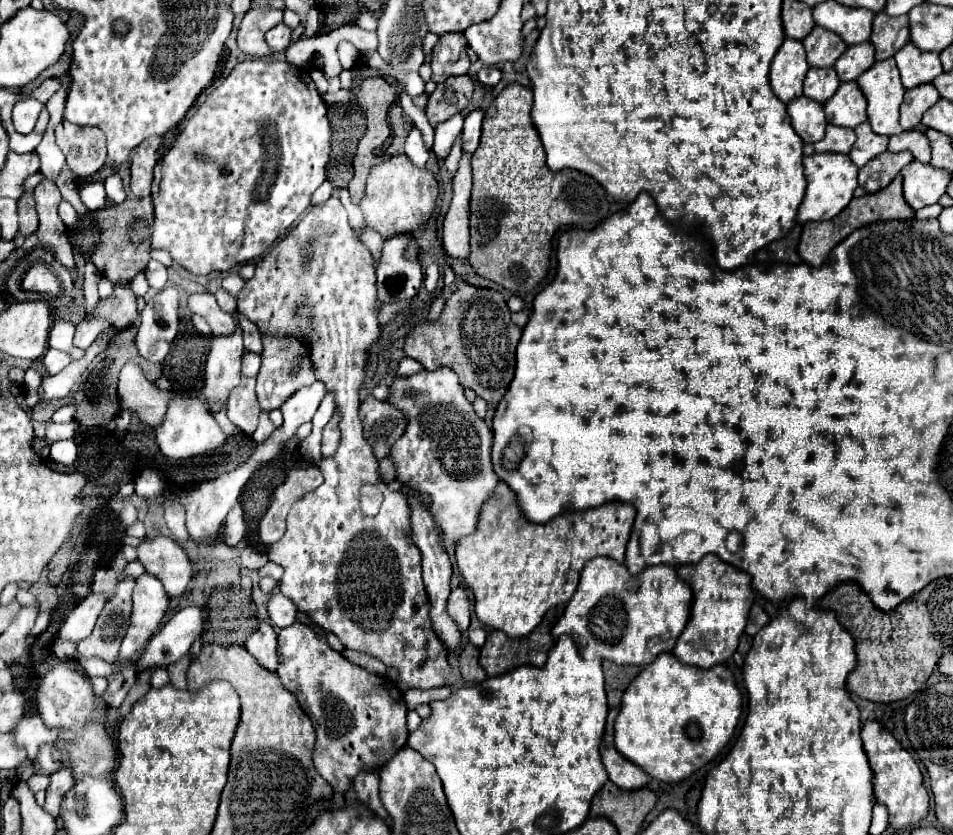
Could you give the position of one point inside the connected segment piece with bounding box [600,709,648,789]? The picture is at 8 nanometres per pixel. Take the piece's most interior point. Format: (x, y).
(627, 776)

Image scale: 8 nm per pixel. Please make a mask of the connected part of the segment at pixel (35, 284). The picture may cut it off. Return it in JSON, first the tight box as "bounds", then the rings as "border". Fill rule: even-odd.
{"bounds":[22,261,62,297],"border":[[[36,261],[22,279],[22,291],[36,291],[36,293],[46,293],[50,297],[60,297],[62,285],[46,263]]]}

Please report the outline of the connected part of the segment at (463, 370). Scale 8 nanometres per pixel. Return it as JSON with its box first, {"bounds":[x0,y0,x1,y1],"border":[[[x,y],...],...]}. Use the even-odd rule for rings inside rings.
{"bounds":[402,281,522,405],"border":[[[460,281],[438,321],[418,319],[408,327],[402,351],[404,357],[422,363],[426,369],[450,367],[462,385],[496,405],[514,377],[514,355],[520,335],[522,329],[512,323],[510,309],[496,289],[482,289]]]}

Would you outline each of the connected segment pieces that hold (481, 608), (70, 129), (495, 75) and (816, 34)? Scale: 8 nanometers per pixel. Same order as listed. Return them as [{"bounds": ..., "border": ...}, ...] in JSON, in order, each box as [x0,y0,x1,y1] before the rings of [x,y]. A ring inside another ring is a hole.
[{"bounds":[456,481,634,637],"border":[[[502,481],[498,483],[496,487],[496,493],[492,493],[492,497],[484,503],[484,509],[480,513],[480,521],[478,521],[478,529],[476,529],[476,535],[468,535],[468,537],[462,537],[456,545],[456,565],[458,565],[458,571],[462,575],[462,581],[464,585],[472,591],[474,595],[474,609],[476,609],[476,617],[480,619],[482,625],[490,627],[490,629],[500,629],[504,631],[508,637],[526,637],[528,633],[532,633],[532,629],[542,621],[544,613],[552,607],[556,607],[558,603],[568,603],[568,599],[572,597],[572,593],[576,591],[576,585],[578,585],[578,577],[580,577],[580,571],[582,567],[586,565],[586,561],[594,559],[594,557],[610,557],[618,563],[624,563],[624,551],[626,551],[626,543],[628,543],[628,537],[630,537],[630,529],[632,529],[632,523],[634,523],[634,507],[628,505],[628,503],[620,503],[620,501],[610,501],[610,503],[604,503],[600,507],[594,507],[594,509],[586,509],[586,517],[582,513],[566,513],[566,515],[558,515],[554,519],[550,519],[548,523],[530,523],[526,521],[520,513],[518,513],[518,505],[516,505],[516,495],[508,489],[508,485],[504,485]]]},{"bounds":[56,123,106,177],"border":[[[60,123],[56,127],[56,145],[66,155],[70,171],[78,177],[90,177],[104,165],[106,137],[96,127]]]},{"bounds":[478,67,502,87],"border":[[[482,67],[482,69],[478,71],[478,81],[480,81],[482,85],[486,85],[486,87],[498,85],[500,77],[502,77],[502,73],[500,73],[498,67]]]},{"bounds":[802,27,846,67],"border":[[[814,27],[802,43],[806,47],[810,67],[832,67],[834,61],[846,51],[846,43],[824,27]]]}]

